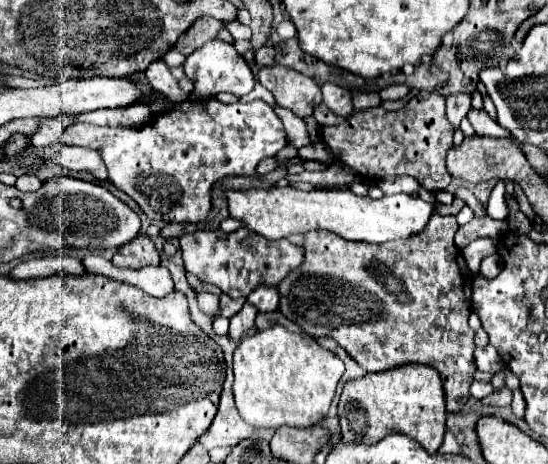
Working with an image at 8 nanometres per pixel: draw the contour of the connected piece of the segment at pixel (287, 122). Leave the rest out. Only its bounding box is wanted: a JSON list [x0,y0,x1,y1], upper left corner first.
[274,105,312,147]

